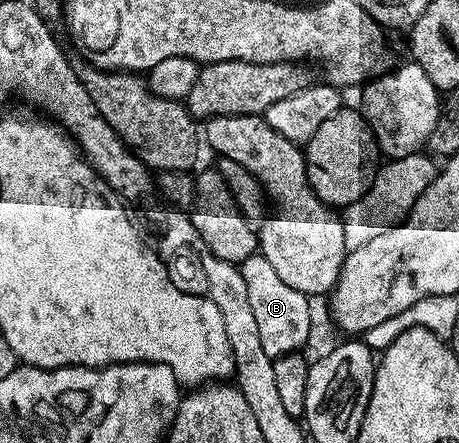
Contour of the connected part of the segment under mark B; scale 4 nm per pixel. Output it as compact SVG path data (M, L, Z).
M260 253L251 254L244 262L239 263L242 272L242 280L246 280L246 293L250 295L250 308L254 312L254 320L258 323L258 336L262 340L262 352L272 359L284 357L287 354L294 354L303 351L304 345L308 342L308 337L312 334L312 310L308 307L309 295L298 292L290 288L290 284L285 284L274 272L274 267L270 265L270 260Z

